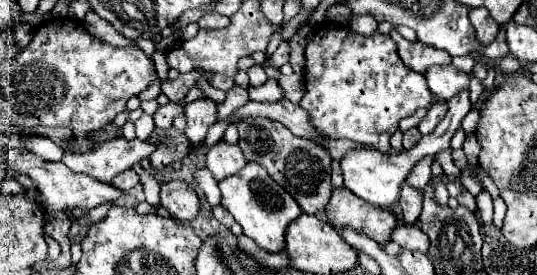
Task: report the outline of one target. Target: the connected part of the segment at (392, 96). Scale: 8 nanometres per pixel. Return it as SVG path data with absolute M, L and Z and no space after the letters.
M318 24L314 30L314 38L308 40L304 48L306 70L304 70L304 84L306 92L300 100L300 106L308 110L312 116L312 124L330 136L330 138L348 138L360 144L370 144L380 152L390 150L390 134L398 128L398 122L410 114L414 114L422 106L432 104L432 92L422 74L412 72L398 56L396 42L380 32L370 36L362 36L348 26L330 26Z

